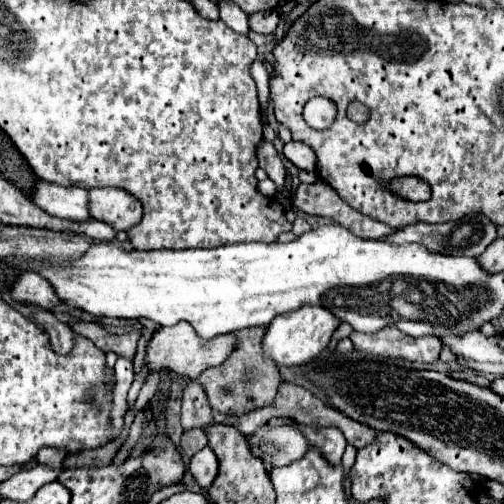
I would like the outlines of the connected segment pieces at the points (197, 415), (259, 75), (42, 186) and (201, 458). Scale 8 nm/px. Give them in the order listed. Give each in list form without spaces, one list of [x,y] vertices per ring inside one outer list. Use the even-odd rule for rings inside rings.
[[[188,379],[182,393],[182,425],[186,429],[204,427],[214,421],[212,409],[208,405],[208,397],[204,387],[196,379]]]
[[[258,59],[252,63],[252,77],[254,77],[256,85],[258,85],[260,105],[262,105],[262,113],[264,113],[266,107],[268,107],[268,71],[262,65],[262,61],[258,61]]]
[[[40,181],[34,187],[32,199],[48,215],[54,215],[60,219],[70,219],[70,221],[90,219],[86,189],[62,187],[62,185],[52,185],[52,183]]]
[[[204,447],[190,459],[190,471],[192,471],[196,483],[202,489],[208,489],[218,475],[218,457],[214,455],[214,451],[210,447]]]

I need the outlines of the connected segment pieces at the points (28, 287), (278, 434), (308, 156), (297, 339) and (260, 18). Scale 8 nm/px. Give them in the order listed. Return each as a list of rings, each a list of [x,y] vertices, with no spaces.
[[[26,271],[14,285],[12,285],[12,297],[18,303],[36,303],[44,309],[52,309],[56,305],[62,305],[62,299],[54,291],[46,279],[34,271]]]
[[[264,425],[254,435],[248,435],[248,443],[264,463],[268,465],[286,465],[294,459],[300,459],[306,453],[308,441],[292,425],[268,427]]]
[[[300,141],[286,143],[284,145],[284,157],[290,159],[298,169],[316,171],[316,153],[306,143],[300,143]]]
[[[300,307],[290,315],[278,315],[278,319],[274,319],[274,323],[270,323],[270,327],[266,329],[266,335],[262,339],[262,355],[278,367],[308,365],[326,349],[338,325],[340,321],[322,307]]]
[[[264,11],[264,13],[258,13],[258,15],[250,15],[250,29],[256,31],[256,33],[262,33],[262,35],[268,35],[276,29],[278,25],[278,11]]]

